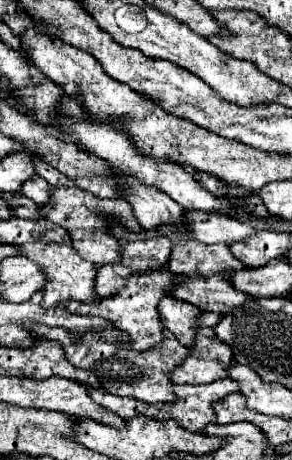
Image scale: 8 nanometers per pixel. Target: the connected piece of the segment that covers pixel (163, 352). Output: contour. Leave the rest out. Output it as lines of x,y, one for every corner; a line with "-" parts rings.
36,326
34,330
38,330
38,334
42,334
48,340
58,340
68,356
68,360
82,370
90,370
98,382
102,386
106,386
106,390
110,394
116,396
132,396
136,400
148,402
148,404
156,404
156,402
174,402
176,394
174,394
174,384
170,380
170,374
174,368
178,368
188,354
188,348
182,346
168,330
166,330
166,342
162,342
162,346
138,352
134,350
126,338
126,332
118,332
114,330
110,334
110,338
84,338
82,342
74,342
74,338
70,338
70,334
66,334
66,330
46,330
46,326

